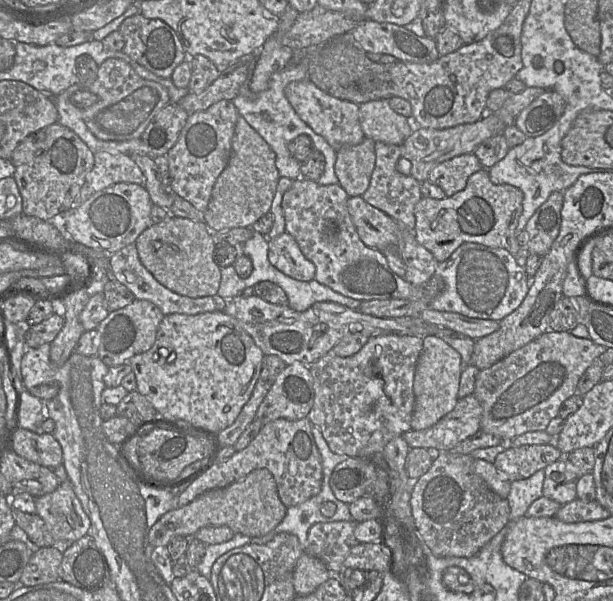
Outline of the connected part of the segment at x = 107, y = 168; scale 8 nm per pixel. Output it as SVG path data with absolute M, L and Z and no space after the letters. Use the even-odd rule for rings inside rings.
M95 152L94 166L86 175L85 182L71 209L76 209L96 192L116 183L132 183L144 186L145 176L127 154Z

